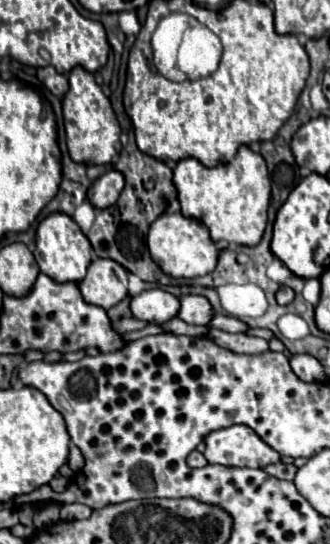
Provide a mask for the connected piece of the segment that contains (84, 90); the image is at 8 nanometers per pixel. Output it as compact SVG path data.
M74 67L68 73L68 81L70 81L70 89L62 99L62 109L64 109L66 143L68 143L70 157L76 163L88 163L88 161L98 165L112 163L118 157L122 143L120 143L120 125L112 111L110 99L104 95L94 75L82 67Z

